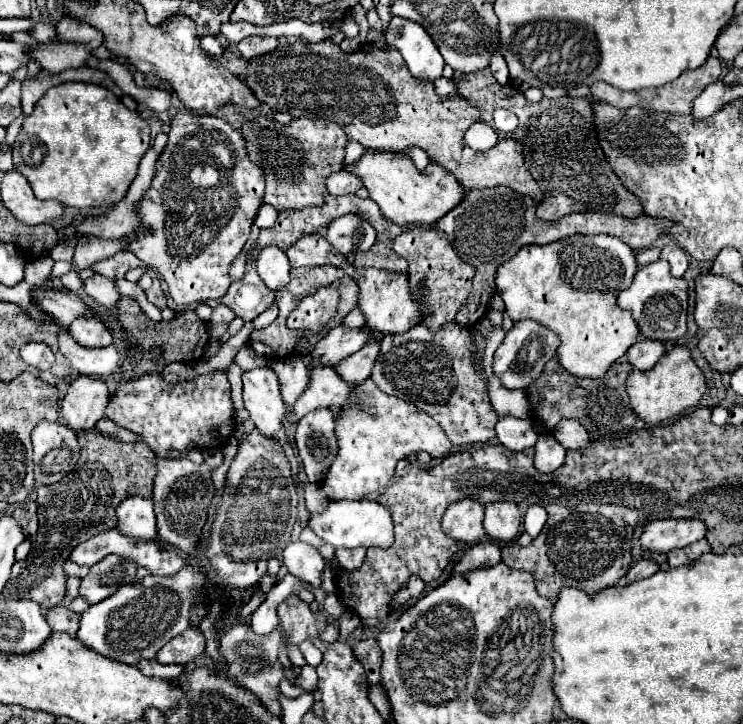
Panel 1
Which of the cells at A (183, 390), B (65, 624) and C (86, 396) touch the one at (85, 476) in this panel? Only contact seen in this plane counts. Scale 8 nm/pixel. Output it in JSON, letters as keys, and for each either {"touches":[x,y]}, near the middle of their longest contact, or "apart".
{"A":{"touches":[148,446]},"B":{"touches":[52,606]},"C":{"touches":[86,429]}}

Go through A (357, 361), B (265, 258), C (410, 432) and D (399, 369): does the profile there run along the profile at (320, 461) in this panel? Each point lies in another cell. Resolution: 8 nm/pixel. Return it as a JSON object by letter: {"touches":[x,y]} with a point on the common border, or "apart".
{"A":"apart","B":"apart","C":{"touches":[337,449]},"D":"apart"}

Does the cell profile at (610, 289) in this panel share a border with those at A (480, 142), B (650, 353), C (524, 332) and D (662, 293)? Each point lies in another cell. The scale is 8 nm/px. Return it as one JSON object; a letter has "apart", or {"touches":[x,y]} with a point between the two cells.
{"A":"apart","B":{"touches":[632,344]},"C":{"touches":[545,326]},"D":{"touches":[627,309]}}

